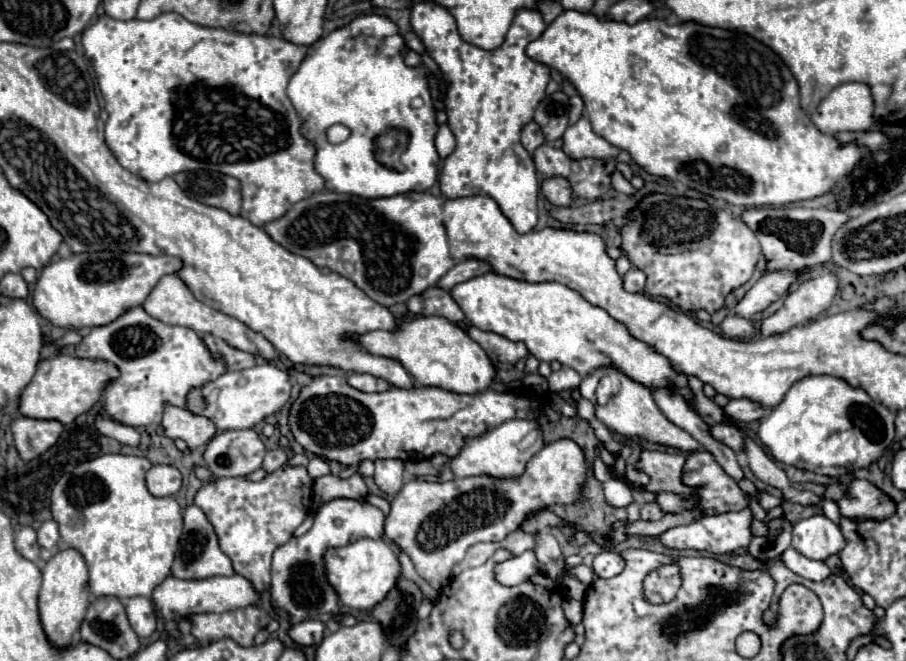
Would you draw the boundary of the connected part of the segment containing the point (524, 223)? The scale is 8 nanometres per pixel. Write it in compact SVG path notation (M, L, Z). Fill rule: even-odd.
M417 2L411 8L411 28L425 44L429 56L439 66L443 80L447 84L443 104L447 112L447 124L457 140L457 146L443 162L441 176L439 176L441 194L449 200L473 196L473 194L487 194L499 204L501 212L507 216L507 220L513 224L513 228L519 234L533 230L537 224L539 180L537 180L533 158L521 144L521 130L525 128L525 124L533 120L535 108L545 98L545 88L549 82L549 68L541 62L531 60L525 54L525 46L531 40L539 38L541 32L545 30L543 16L539 14L539 10L529 10L529 8L517 10L511 28L505 34L505 42L495 50L483 50L479 46L465 42L457 30L453 14L435 2Z

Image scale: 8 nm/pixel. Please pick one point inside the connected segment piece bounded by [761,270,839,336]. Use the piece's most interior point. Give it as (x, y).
(815, 295)

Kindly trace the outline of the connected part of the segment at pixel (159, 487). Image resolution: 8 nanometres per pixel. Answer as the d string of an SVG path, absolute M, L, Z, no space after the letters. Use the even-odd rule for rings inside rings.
M153 466L147 472L147 488L153 496L173 496L181 488L181 472L173 466Z

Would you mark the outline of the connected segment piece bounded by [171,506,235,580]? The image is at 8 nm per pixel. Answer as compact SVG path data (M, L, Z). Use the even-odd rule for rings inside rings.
M197 506L185 508L185 526L183 526L183 534L181 534L179 554L175 556L171 574L175 578L185 578L185 580L199 580L199 578L211 578L211 576L233 576L235 574L229 556L223 554L219 548L215 528L205 518L203 510Z

